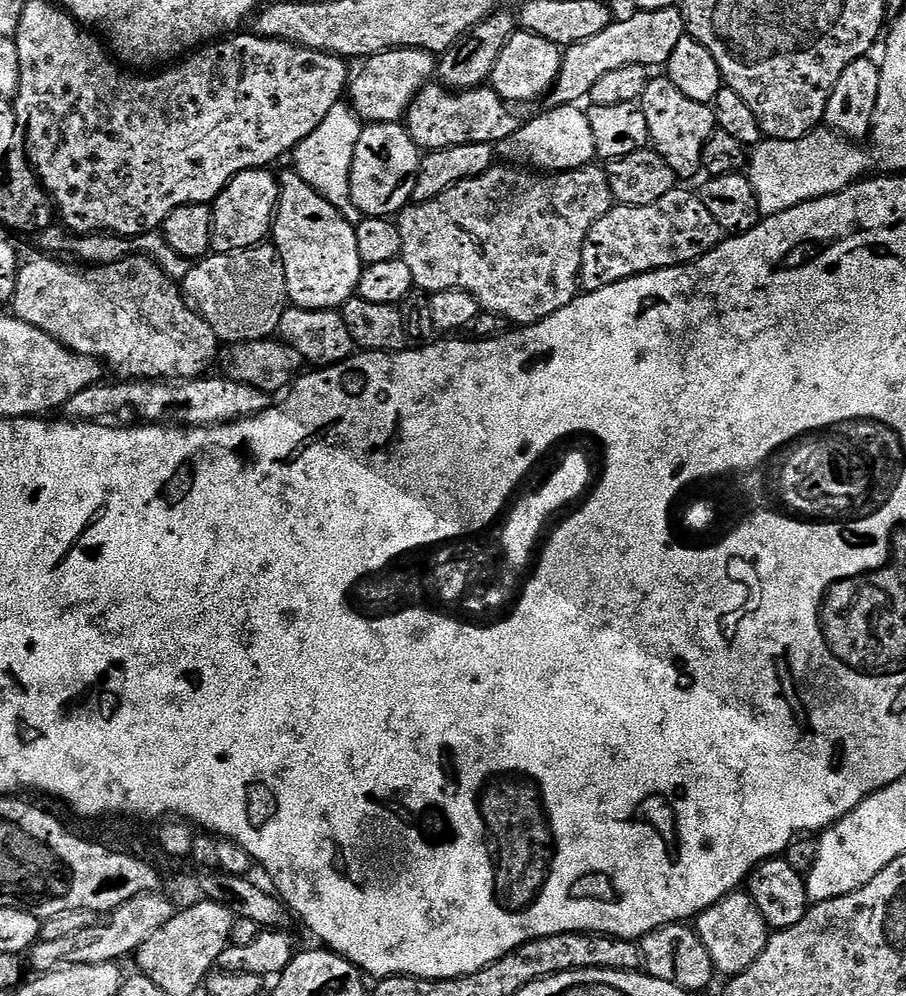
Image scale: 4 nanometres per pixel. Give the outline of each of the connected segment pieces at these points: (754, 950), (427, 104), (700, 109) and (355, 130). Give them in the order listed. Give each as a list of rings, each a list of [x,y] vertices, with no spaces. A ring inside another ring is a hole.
[[[744,890],[731,892],[726,898],[714,902],[714,906],[695,917],[694,927],[710,950],[717,973],[725,972],[728,978],[745,972],[756,961],[770,935],[768,923],[764,921],[759,906],[752,895]]]
[[[429,82],[412,100],[406,127],[413,142],[421,150],[449,148],[466,144],[487,144],[504,140],[520,129],[521,117],[511,112],[509,101],[490,86],[453,90],[440,82]]]
[[[661,74],[657,80],[656,77],[649,79],[642,97],[642,103],[646,120],[650,122],[651,147],[670,162],[670,166],[676,172],[677,177],[692,176],[696,171],[699,173],[702,168],[702,150],[706,146],[710,134],[717,131],[718,128],[715,111],[705,101],[692,100],[678,88],[673,80],[664,74]]]
[[[341,102],[333,106],[326,118],[322,118],[319,126],[294,149],[295,172],[319,196],[329,200],[354,226],[360,223],[362,214],[358,206],[354,206],[354,198],[350,194],[350,166],[354,162],[354,146],[358,146],[362,128],[359,116],[347,103]]]

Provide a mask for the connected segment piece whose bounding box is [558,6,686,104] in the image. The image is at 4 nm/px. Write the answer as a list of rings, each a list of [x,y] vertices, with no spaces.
[[[679,7],[653,8],[651,10],[633,11],[629,20],[613,19],[606,30],[594,38],[586,38],[577,44],[567,45],[563,49],[560,61],[559,103],[576,104],[580,99],[591,97],[594,82],[602,78],[602,74],[610,74],[610,70],[618,70],[618,66],[627,64],[646,64],[649,66],[667,65],[674,54],[674,46],[682,42],[686,35],[684,13]]]

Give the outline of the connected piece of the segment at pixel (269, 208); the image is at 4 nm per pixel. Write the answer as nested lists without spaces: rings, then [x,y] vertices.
[[[251,168],[239,172],[212,204],[211,251],[233,252],[265,243],[272,231],[272,221],[276,219],[279,202],[280,182],[275,171],[272,173],[268,168]]]

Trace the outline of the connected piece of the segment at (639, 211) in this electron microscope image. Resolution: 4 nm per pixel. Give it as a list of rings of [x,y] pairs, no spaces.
[[[677,186],[658,198],[658,202],[649,204],[621,204],[617,203],[590,230],[590,234],[584,243],[582,252],[582,266],[580,267],[580,283],[587,291],[593,292],[599,288],[610,286],[619,280],[625,280],[631,276],[641,276],[644,272],[656,272],[660,268],[676,268],[680,264],[690,264],[700,256],[704,256],[720,245],[725,239],[725,229],[720,227],[714,214],[699,195],[687,192],[684,186]]]

